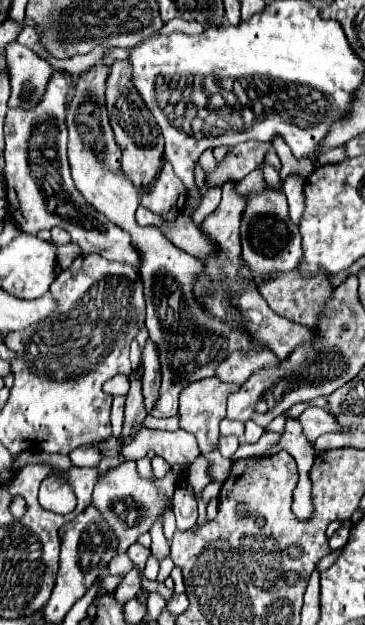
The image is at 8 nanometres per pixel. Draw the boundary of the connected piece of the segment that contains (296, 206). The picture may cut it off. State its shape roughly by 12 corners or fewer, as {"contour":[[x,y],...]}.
{"contour":[[304,178],[284,180],[290,218],[300,226],[304,212]]}

